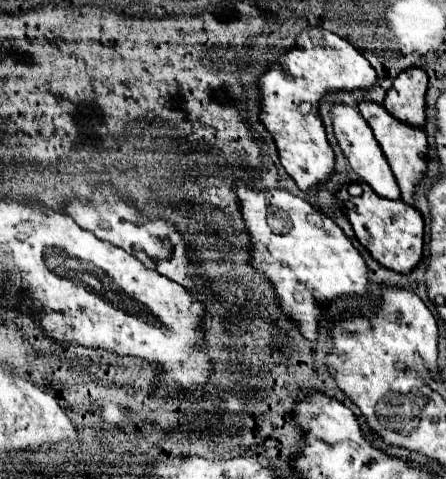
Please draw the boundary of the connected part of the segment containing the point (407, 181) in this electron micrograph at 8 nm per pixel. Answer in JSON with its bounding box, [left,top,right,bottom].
[360,101,428,205]

